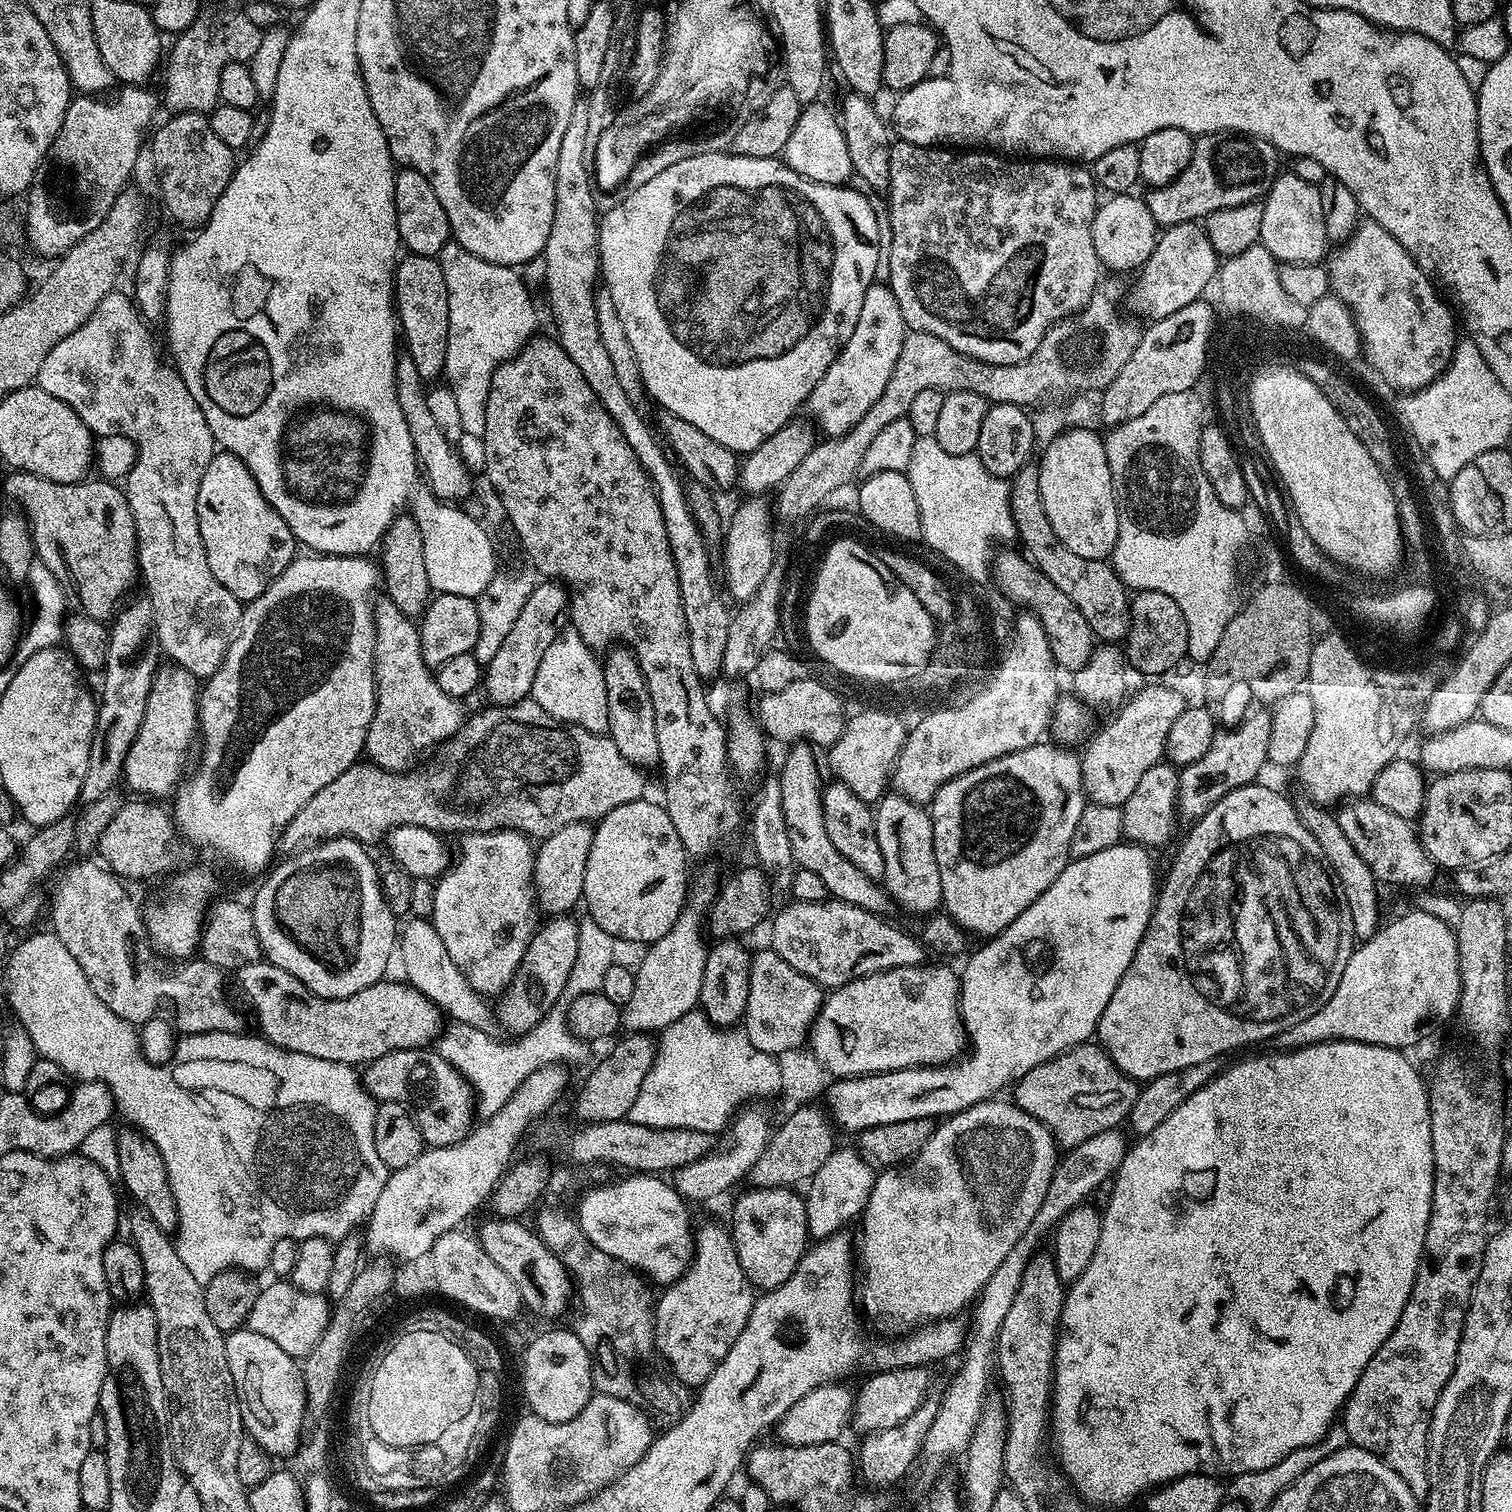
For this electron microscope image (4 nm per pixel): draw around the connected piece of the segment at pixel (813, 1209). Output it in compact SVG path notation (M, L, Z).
M837 1147L836 1151L830 1154L830 1158L826 1158L826 1162L822 1162L822 1167L818 1169L818 1174L814 1174L812 1179L807 1181L806 1184L808 1192L806 1191L804 1196L804 1205L806 1206L806 1222L808 1223L809 1237L813 1241L824 1240L827 1236L834 1235L835 1232L845 1231L849 1227L847 1224L852 1219L853 1223L863 1213L877 1175L877 1169L869 1164L855 1147Z

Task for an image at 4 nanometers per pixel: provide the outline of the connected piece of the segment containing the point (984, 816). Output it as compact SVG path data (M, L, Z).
M1041 742L1018 750L1014 754L1006 754L1002 758L994 758L966 774L958 774L958 778L948 780L938 790L930 805L930 815L934 826L934 858L938 862L938 874L942 874L942 908L954 923L963 928L965 933L973 937L991 938L997 936L1030 902L1034 902L1062 874L1062 870L1070 859L1070 838L1074 838L1074 829L1078 826L1078 818L1082 818L1082 810L1086 803L1084 787L1082 786L1082 770L1080 769L1080 756L1075 751L1061 746L1056 742Z

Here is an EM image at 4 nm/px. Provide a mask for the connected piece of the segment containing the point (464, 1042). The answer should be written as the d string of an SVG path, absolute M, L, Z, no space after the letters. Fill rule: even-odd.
M590 918L581 919L578 923L578 954L574 957L570 978L566 978L566 986L558 1002L531 1030L513 1039L513 1044L502 1044L501 1039L484 1034L470 1024L451 1021L443 1029L436 1042L436 1051L472 1084L479 1119L493 1117L510 1100L514 1090L518 1090L518 1086L522 1086L522 1082L526 1082L526 1078L534 1074L536 1068L561 1062L573 1066L572 1064L580 1064L587 1058L589 1045L568 1031L568 1005L582 994L600 991L602 978L606 978L606 970L617 963L616 947L616 937L606 934L606 930L598 926L598 922Z

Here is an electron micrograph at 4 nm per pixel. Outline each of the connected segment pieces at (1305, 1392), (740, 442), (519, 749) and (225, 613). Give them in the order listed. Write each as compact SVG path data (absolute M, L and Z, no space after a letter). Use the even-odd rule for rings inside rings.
M1327 1040L1309 1048L1272 1050L1269 1056L1240 1060L1237 1064L1230 1065L1225 1072L1224 1069L1217 1071L1211 1082L1202 1086L1202 1090L1194 1090L1194 1094L1190 1094L1190 1098L1186 1098L1182 1106L1173 1110L1170 1118L1166 1118L1166 1122L1162 1122L1158 1130L1139 1137L1129 1147L1114 1173L1114 1194L1108 1205L1102 1209L1102 1238L1098 1238L1094 1258L1090 1258L1090 1266L1082 1270L1079 1278L1073 1284L1067 1285L1060 1319L1060 1335L1056 1337L1056 1367L1050 1401L1050 1440L1053 1445L1056 1443L1055 1459L1059 1467L1089 1505L1128 1504L1139 1492L1147 1494L1162 1484L1169 1484L1171 1480L1199 1472L1203 1476L1231 1478L1254 1470L1266 1470L1266 1466L1282 1462L1286 1454L1318 1442L1329 1428L1333 1427L1335 1420L1332 1419L1341 1415L1344 1405L1348 1403L1348 1395L1354 1390L1362 1370L1366 1370L1366 1362L1374 1358L1378 1346L1382 1346L1382 1342L1390 1338L1394 1326L1398 1326L1398 1318L1402 1318L1402 1310L1410 1298L1410 1290L1414 1290L1414 1282L1420 1269L1420 1259L1426 1242L1426 1226L1430 1226L1430 1210L1434 1198L1434 1146L1430 1138L1432 1119L1428 1090L1426 1080L1420 1077L1419 1070L1404 1056L1407 1055L1398 1048L1349 1040Z
M727 150L712 154L699 154L694 158L682 158L682 162L674 162L674 166L666 166L666 170L662 170L662 174L657 174L654 178L651 178L650 182L638 186L638 190L630 193L625 201L619 202L618 206L599 217L598 231L600 234L600 275L602 284L610 294L610 298L614 300L614 310L618 310L618 318L622 318L622 326L626 329L626 334L630 338L630 346L634 346L634 358L638 358L638 370L642 374L645 393L651 399L653 396L660 403L659 407L663 411L674 414L678 418L686 418L686 422L690 422L690 426L698 426L698 430L702 430L702 434L710 434L710 438L714 438L714 442L722 442L722 446L726 446L731 452L737 454L747 454L753 452L758 446L762 446L762 442L766 442L766 438L770 438L770 434L782 430L782 426L786 426L788 421L799 413L796 412L799 408L801 411L808 395L814 390L814 386L818 386L818 382L826 374L830 362L834 362L834 358L839 354L841 346L848 341L850 334L854 334L854 326L858 323L858 314L862 310L862 298L866 298L866 290L877 279L876 267L879 264L881 267L882 264L882 244L880 248L881 217L880 220L876 217L871 202L862 193L855 192L854 189L848 187L852 186L819 184L813 180L802 178L797 172L790 170L787 164L776 158L767 160L766 158L737 156Z
M531 698L505 708L487 707L473 716L471 713L460 729L435 749L433 760L425 768L416 766L407 772L387 772L374 763L357 762L342 770L334 782L322 786L322 790L294 814L280 835L279 851L299 852L310 844L335 836L351 836L365 846L373 846L398 826L422 826L441 834L515 828L529 838L543 838L562 830L562 826L598 822L610 814L610 810L645 795L645 773L626 762L626 758L618 754L618 746L614 746L606 734L591 732L577 724L564 724L546 714Z
M120 290L112 291L106 298L102 298L102 302L96 312L85 324L78 326L78 330L74 330L74 334L62 338L60 342L54 345L52 352L46 354L46 358L42 358L42 370L38 370L36 384L42 390L46 390L46 394L66 402L66 406L70 406L70 410L74 410L74 414L78 414L78 418L82 418L82 422L86 422L86 426L92 431L93 437L99 438L101 436L122 434L122 438L128 438L135 446L136 461L127 474L123 489L125 496L128 498L130 510L134 514L136 562L139 575L142 577L142 584L144 580L144 588L148 591L145 592L146 599L152 607L154 640L158 645L159 651L163 655L165 652L172 659L169 661L175 667L186 670L191 676L196 677L197 681L203 682L208 677L213 676L218 670L218 666L222 666L222 658L226 656L226 650L230 646L232 637L236 635L236 627L240 625L240 613L242 611L241 600L234 594L230 594L230 590L226 590L226 586L222 586L222 582L218 582L218 578L214 578L214 570L210 570L210 562L206 562L206 546L202 546L202 534L198 526L198 510L196 509L198 486L200 485L202 474L206 474L206 466L210 466L218 445L216 439L212 436L210 426L206 422L206 414L202 414L198 402L194 402L194 394L190 394L190 390L186 390L186 382L182 382L179 372L176 371L171 363L165 362L163 364L160 361L160 356L156 353L156 344L152 341L152 332L147 327L151 328L144 317L140 315L133 297L131 295L123 296Z

